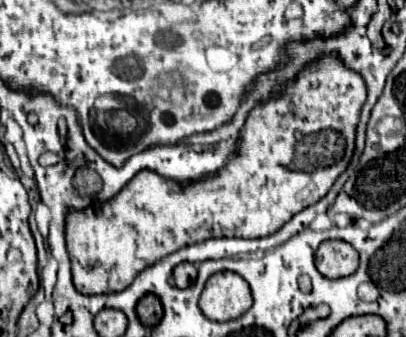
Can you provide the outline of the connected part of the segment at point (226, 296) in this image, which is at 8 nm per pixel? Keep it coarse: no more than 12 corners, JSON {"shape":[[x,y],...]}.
{"shape":[[234,271],[214,273],[200,295],[212,321],[232,321],[252,305]]}

